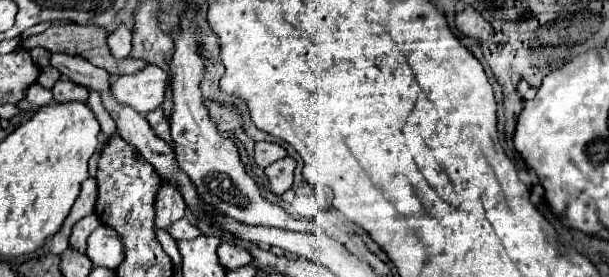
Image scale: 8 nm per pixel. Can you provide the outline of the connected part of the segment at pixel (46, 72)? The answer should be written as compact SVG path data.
M49 65L47 67L40 68L37 83L47 89L51 89L60 77L60 72Z

